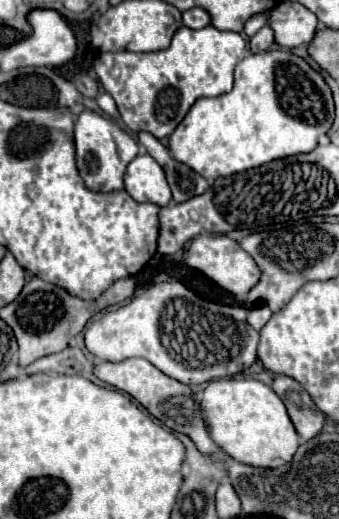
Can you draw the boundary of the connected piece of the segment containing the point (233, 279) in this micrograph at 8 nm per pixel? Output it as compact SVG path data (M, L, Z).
M209 234L195 236L191 240L189 250L187 250L185 264L189 268L195 268L195 270L203 272L217 286L231 292L239 302L245 300L245 294L257 284L257 280L261 276L261 272L259 272L257 264L253 262L253 258L249 258L249 254L245 250L241 250L241 246L235 240L227 238L227 236L209 236Z

